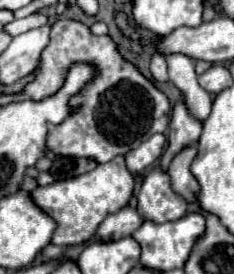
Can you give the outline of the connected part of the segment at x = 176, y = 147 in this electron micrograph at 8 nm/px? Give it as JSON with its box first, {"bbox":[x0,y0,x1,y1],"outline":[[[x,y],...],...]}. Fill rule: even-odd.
{"bbox":[159,98,201,170],"outline":[[[181,98],[173,108],[173,118],[171,118],[171,124],[169,124],[169,144],[167,144],[167,150],[163,152],[161,160],[159,160],[161,170],[167,170],[171,160],[183,148],[197,144],[199,136],[201,136],[201,122],[191,118],[191,114],[189,114],[189,110],[187,110],[187,106]]]}

